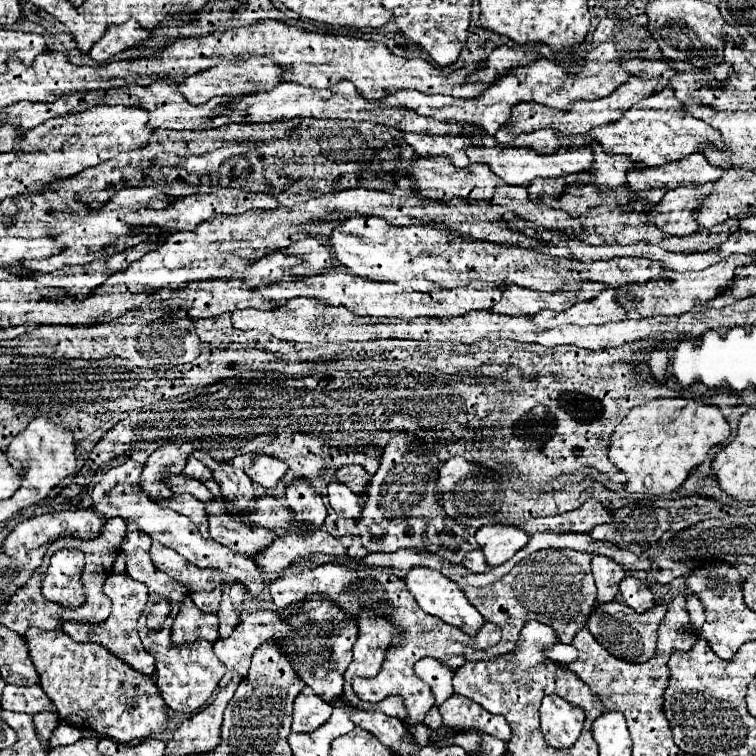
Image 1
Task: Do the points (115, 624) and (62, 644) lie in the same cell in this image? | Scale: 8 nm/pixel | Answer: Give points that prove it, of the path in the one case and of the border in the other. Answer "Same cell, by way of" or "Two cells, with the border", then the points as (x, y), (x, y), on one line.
Two cells, with the border (60, 629), (77, 642), (100, 644), (118, 659), (121, 659), (129, 664), (131, 668), (143, 674), (155, 674)

